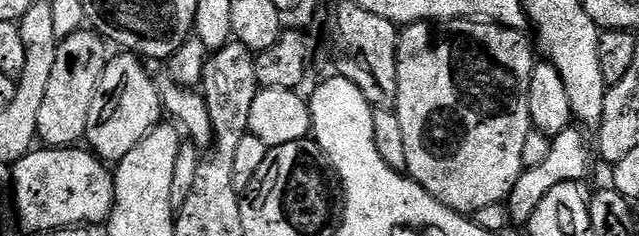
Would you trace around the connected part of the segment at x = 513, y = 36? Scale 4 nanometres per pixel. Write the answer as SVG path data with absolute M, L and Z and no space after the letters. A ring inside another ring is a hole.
M451 18L448 20L430 20L428 22L410 22L398 33L397 36L397 105L395 107L399 116L399 124L403 131L403 141L407 152L407 174L424 188L431 196L435 196L435 200L439 200L439 204L443 204L447 208L451 208L456 214L471 216L475 212L479 212L479 208L488 208L490 204L499 204L508 199L511 188L515 188L515 184L519 180L521 171L525 169L523 164L523 143L527 141L533 121L531 120L531 112L527 108L527 92L531 88L531 72L535 65L535 57L533 58L533 50L535 54L535 46L531 41L530 35L520 30L512 30L506 26L498 26L496 22L486 22L484 20L474 20L472 18Z

